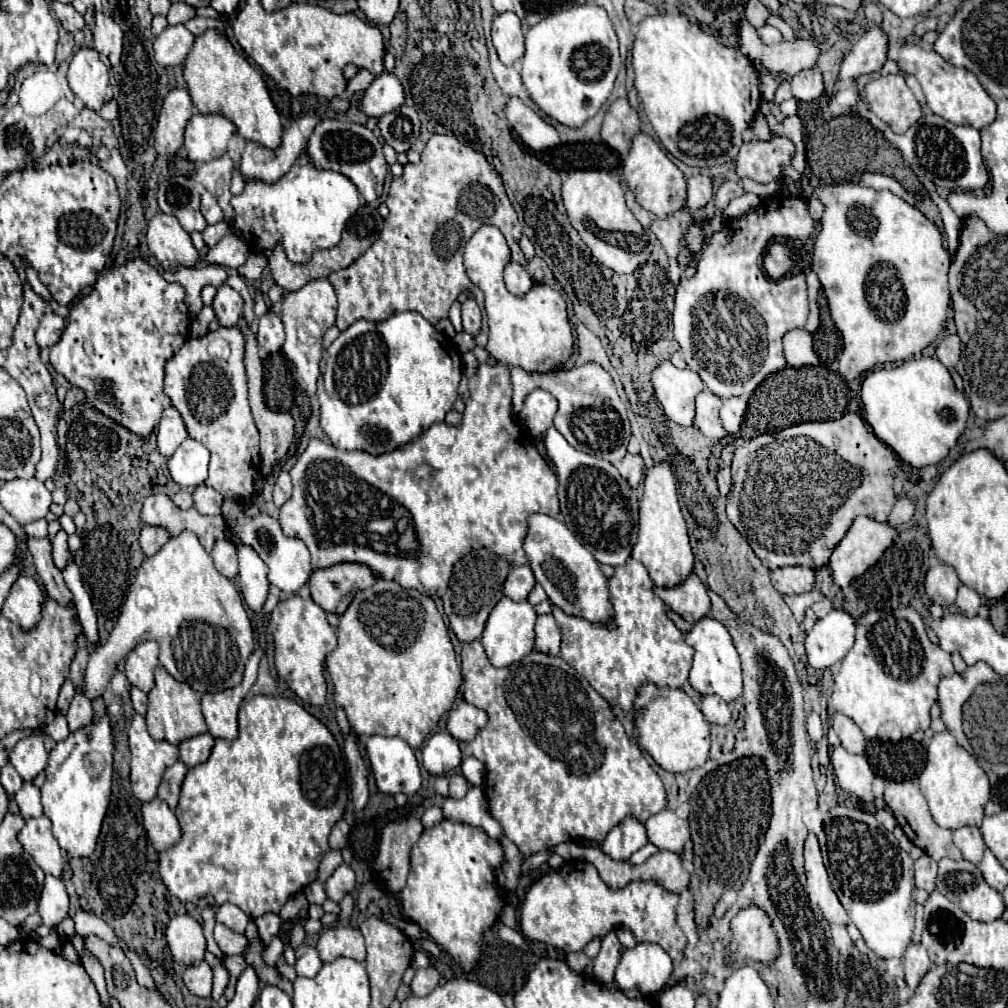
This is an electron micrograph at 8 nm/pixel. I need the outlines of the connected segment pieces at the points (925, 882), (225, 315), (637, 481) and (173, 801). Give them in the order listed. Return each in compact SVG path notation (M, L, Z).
M923 855L921 859L915 861L915 885L917 887L927 887L929 891L933 891L935 875L937 875L937 865L935 861L931 861L929 855Z
M221 285L213 299L213 309L223 327L235 327L243 317L243 297L229 285Z
M625 455L625 459L617 465L619 473L627 479L627 483L637 489L643 481L643 459L639 455Z
M177 761L173 763L171 767L167 767L167 771L163 773L163 779L161 779L161 785L157 789L157 797L163 799L171 809L175 809L177 805L177 799L179 799L179 789L181 789L181 783L185 779L185 773L187 773L187 767Z

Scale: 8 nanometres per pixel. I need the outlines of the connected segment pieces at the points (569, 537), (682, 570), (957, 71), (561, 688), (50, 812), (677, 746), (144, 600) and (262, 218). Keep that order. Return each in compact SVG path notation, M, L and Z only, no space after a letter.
M535 513L529 517L529 531L523 543L535 579L545 589L549 601L565 615L587 619L589 623L603 623L615 627L615 613L607 591L607 577L597 559L575 539L575 535L557 519Z
M665 459L645 473L643 497L639 499L639 539L631 557L647 567L649 577L657 587L679 585L693 571L693 553L687 537L687 525L677 501L675 475Z
M917 45L891 47L889 55L891 55L891 59L895 59L899 63L901 71L917 77L917 81L923 89L923 95L927 99L927 105L935 115L941 115L955 125L971 125L975 129L983 129L989 123L993 123L995 103L987 95L987 91L979 85L977 77L973 73L969 73L965 67L955 67L955 65L943 61L935 51L925 51Z
M475 639L473 643L465 643L463 645L463 651L461 651L461 673L463 673L463 699L479 709L483 709L489 717L487 725L477 733L477 737L469 743L463 745L463 751L467 755L473 755L477 757L485 769L487 769L487 775L485 775L485 795L487 795L487 801L489 801L489 811L491 815L501 823L503 827L503 833L505 837L509 837L521 853L525 853L525 857L533 855L533 853L539 853L543 849L551 849L559 843L565 843L565 841L575 841L575 839L591 839L591 841L603 841L607 837L607 833L617 825L621 823L627 815L633 815L637 817L639 821L647 821L651 815L659 813L661 809L665 809L667 805L667 799L665 799L665 789L663 789L663 783L659 779L659 775L651 769L651 765L647 763L647 759L643 757L641 749L637 743L633 743L623 725L615 719L615 715L611 713L611 707L609 703L587 683L587 679L583 679L571 665L567 665L565 659L561 657L549 657L549 655L543 655L539 651L531 651L527 657L523 657L519 663L513 663L509 667L493 667L487 659L487 653L485 653L485 647L479 639Z
M105 713L99 721L73 731L49 753L49 765L45 769L47 781L41 787L43 813L53 823L53 835L61 851L65 851L71 859L83 859L95 851L99 831L107 815L107 803L111 799L113 751L115 737L109 715Z
M643 683L635 695L633 725L639 745L653 757L653 761L671 773L683 773L705 763L709 753L709 723L683 689L655 687Z
M183 531L181 535L171 537L153 557L147 557L141 563L133 589L127 595L123 611L115 623L115 629L111 631L107 643L103 643L89 655L85 671L85 695L89 699L99 697L117 671L117 665L134 647L148 639L155 639L159 643L159 663L177 681L187 683L191 689L199 693L215 693L235 687L241 681L243 667L253 651L253 629L241 603L243 601L235 583L215 569L213 559L191 531Z
M301 153L299 159L293 163L293 167L289 169L289 173L285 173L279 181L275 183L265 183L259 179L249 179L245 183L245 189L241 195L235 195L231 199L233 205L233 227L235 233L243 233L243 241L249 247L261 245L263 253L269 255L275 247L275 243L283 245L287 259L291 259L291 263L307 263L313 255L313 251L319 251L323 247L335 247L341 241L341 233L345 229L347 219L361 207L359 203L359 191L357 187L351 183L351 179L347 179L345 175L339 175L339 171L327 171L327 169L317 169L311 163L311 157L307 153Z

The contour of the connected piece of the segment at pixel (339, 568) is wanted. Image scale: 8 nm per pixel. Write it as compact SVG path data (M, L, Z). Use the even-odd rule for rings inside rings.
M339 563L311 575L311 597L327 613L343 615L355 593L371 587L375 575L367 565Z

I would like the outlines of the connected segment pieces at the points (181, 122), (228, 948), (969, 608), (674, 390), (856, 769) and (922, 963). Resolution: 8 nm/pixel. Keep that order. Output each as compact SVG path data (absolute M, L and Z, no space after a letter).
M171 89L163 99L163 107L155 129L155 149L159 155L175 155L183 145L183 131L193 115L193 103L185 89Z
M215 923L215 941L225 955L241 955L247 947L245 935L237 935L229 931L223 923Z
M961 585L955 603L957 603L957 607L959 607L965 615L971 617L971 615L977 613L977 609L979 609L979 605L981 605L981 597L979 597L973 589L969 589L967 585Z
M671 361L661 363L651 373L651 387L665 415L675 423L689 427L695 419L695 395L703 383L691 369L677 369Z
M837 745L831 753L831 765L835 769L835 779L837 785L849 793L849 797L871 803L873 801L873 793L871 793L871 785L873 785L873 771L869 767L869 761L865 755L853 755L847 753L845 747Z
M911 943L905 949L903 955L903 971L905 971L905 981L909 985L909 989L913 991L919 981L923 979L923 975L931 969L931 959L927 955L927 949L921 943Z

